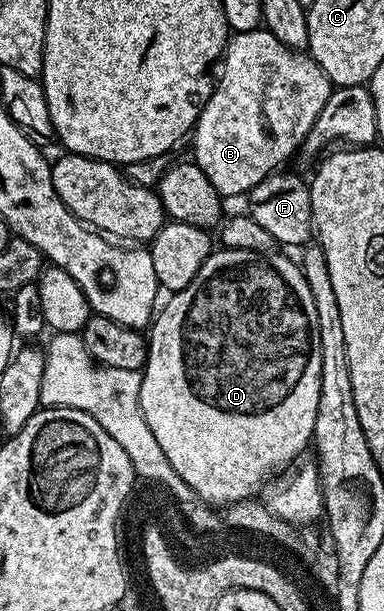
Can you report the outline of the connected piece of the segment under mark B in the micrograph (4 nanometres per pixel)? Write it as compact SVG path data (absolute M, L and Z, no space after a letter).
M262 27L254 28L248 32L236 32L228 39L226 49L221 57L221 65L219 76L214 81L211 89L211 97L205 102L205 106L201 110L201 114L197 118L195 127L190 133L189 141L191 140L191 152L193 162L205 174L205 178L209 178L209 182L213 182L213 186L219 192L220 197L228 198L227 196L246 197L253 186L257 186L257 182L261 182L265 177L272 175L276 170L282 169L283 164L296 151L302 149L303 140L309 134L309 130L313 130L313 126L317 122L317 118L321 114L321 110L325 110L325 102L329 102L333 85L331 80L325 74L325 70L321 70L321 66L317 66L317 62L310 54L303 50L296 50L285 46L281 42L277 42L277 38L273 38L273 34L264 30Z

